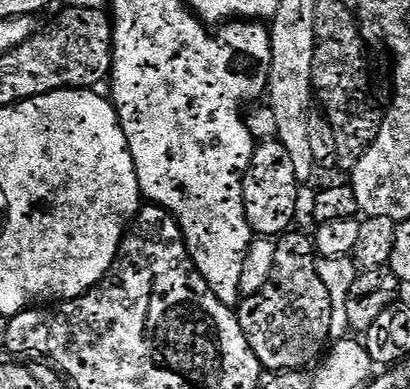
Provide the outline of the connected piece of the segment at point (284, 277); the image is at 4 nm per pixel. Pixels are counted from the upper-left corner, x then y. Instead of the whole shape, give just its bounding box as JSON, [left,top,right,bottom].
[238,233,332,372]

